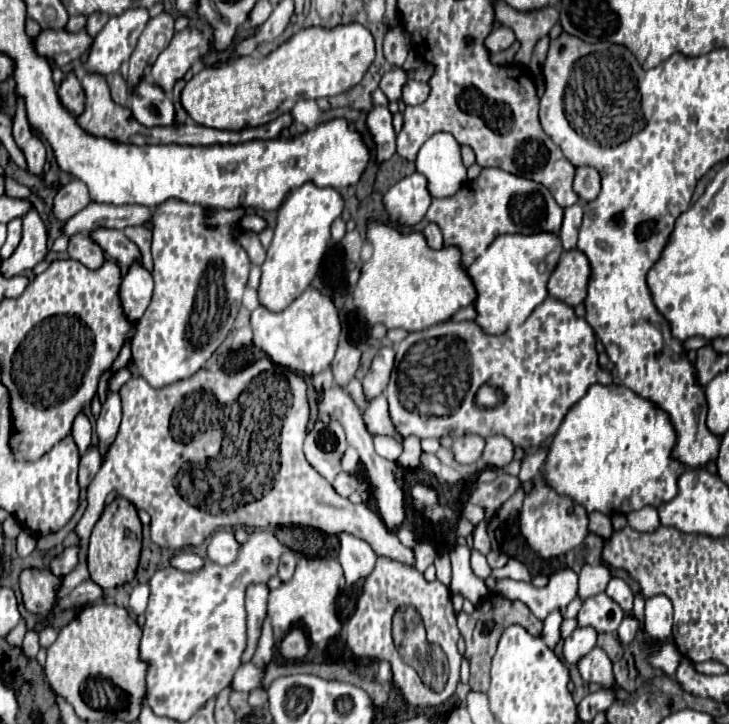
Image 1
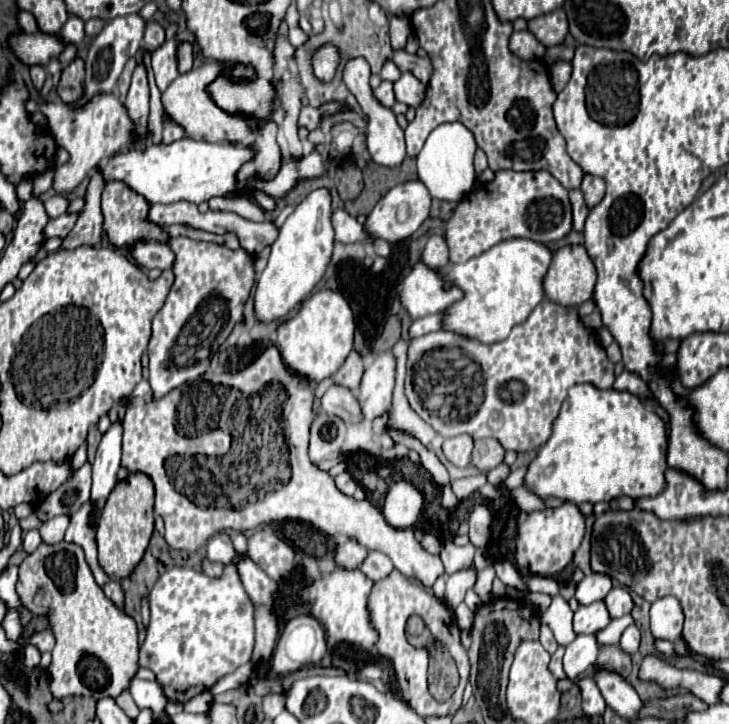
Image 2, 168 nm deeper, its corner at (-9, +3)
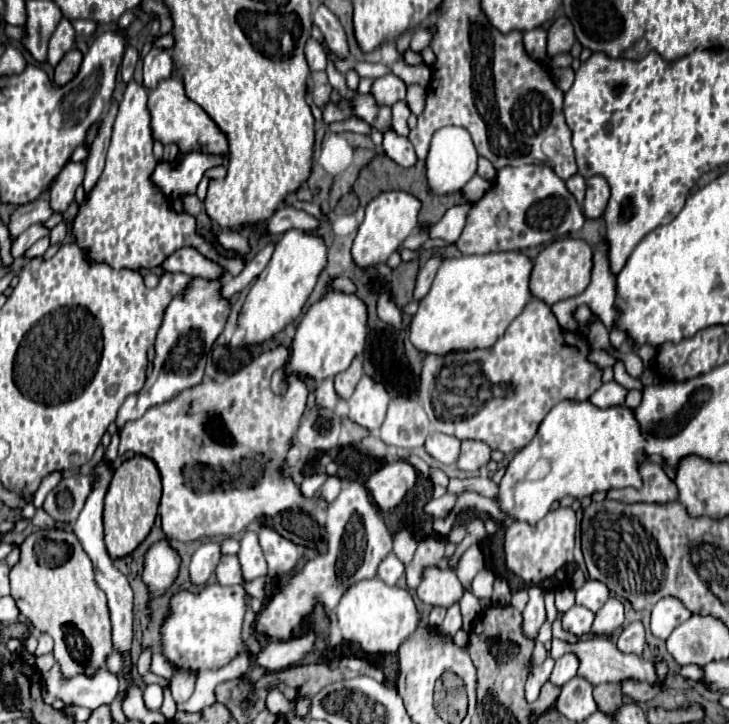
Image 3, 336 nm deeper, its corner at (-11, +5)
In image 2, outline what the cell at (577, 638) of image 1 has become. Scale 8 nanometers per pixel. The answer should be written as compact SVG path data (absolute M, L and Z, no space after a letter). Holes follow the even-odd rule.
M578 635L570 645L566 645L564 653L564 671L568 679L576 679L580 673L590 669L598 657L598 641L596 635Z

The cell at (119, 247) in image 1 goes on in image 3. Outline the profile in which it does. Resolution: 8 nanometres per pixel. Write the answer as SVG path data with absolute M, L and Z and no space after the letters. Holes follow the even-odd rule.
M194 247L178 249L172 257L168 257L168 261L164 261L162 267L164 267L164 271L186 273L190 277L202 277L202 279L210 279L210 281L222 279L226 275L226 269L222 265L204 257Z

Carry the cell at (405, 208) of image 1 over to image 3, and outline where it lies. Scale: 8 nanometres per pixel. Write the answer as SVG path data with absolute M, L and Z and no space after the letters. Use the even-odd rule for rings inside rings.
M388 191L380 193L376 199L372 199L366 207L366 217L358 227L358 233L352 243L352 259L354 263L366 271L378 263L386 263L386 259L398 251L398 247L404 243L404 239L416 229L418 223L418 211L420 201L404 191Z

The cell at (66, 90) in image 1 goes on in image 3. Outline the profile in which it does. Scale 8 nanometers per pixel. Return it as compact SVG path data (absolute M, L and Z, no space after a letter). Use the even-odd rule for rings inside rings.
M70 49L54 69L56 85L66 85L78 73L80 61L82 61L82 53L78 49Z

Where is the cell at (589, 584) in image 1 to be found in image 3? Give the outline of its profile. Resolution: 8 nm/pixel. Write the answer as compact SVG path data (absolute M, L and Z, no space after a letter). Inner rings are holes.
M588 579L584 583L584 587L580 587L576 591L576 605L582 605L582 607L590 609L592 613L596 613L608 599L610 599L608 587L604 583L600 583L600 581Z

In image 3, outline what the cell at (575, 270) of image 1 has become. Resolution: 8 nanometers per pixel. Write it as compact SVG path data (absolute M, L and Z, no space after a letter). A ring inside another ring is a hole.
M560 239L550 243L546 249L538 253L534 259L532 275L530 275L530 293L544 301L546 305L554 305L562 299L570 299L580 295L588 283L590 283L590 271L592 271L592 249L586 241L580 239Z

